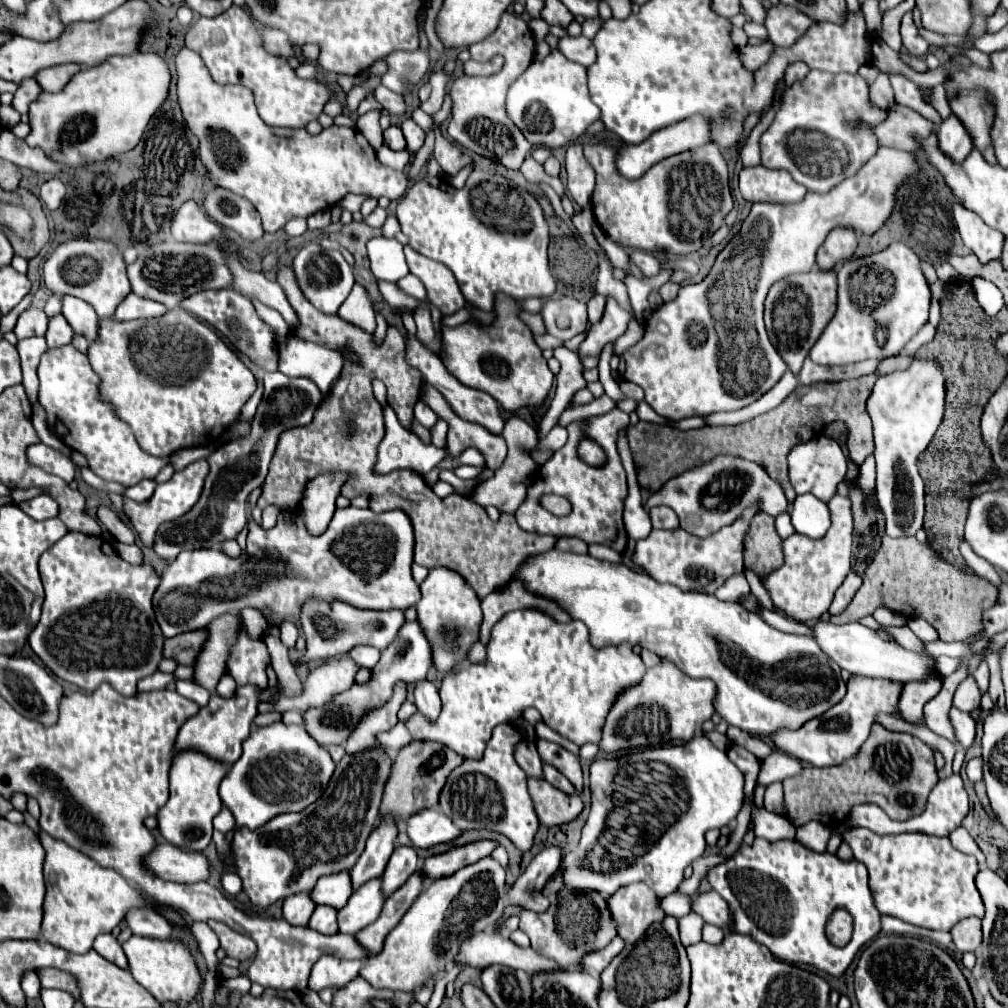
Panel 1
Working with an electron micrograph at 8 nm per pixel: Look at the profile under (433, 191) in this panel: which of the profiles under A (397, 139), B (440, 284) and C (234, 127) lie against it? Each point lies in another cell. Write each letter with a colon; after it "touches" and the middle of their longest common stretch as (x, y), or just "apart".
A: apart
B: touches (445, 267)
C: touches (402, 195)

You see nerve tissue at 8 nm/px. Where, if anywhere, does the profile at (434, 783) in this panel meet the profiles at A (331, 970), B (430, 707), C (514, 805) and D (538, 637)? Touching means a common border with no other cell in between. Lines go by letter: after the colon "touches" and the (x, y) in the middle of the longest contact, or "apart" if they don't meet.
A: apart
B: apart
C: touches (445, 782)
D: touches (441, 745)

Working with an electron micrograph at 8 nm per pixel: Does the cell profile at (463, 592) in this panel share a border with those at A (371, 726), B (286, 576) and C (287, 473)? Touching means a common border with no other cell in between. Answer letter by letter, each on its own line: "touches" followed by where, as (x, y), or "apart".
A: apart
B: touches (420, 594)
C: touches (461, 575)

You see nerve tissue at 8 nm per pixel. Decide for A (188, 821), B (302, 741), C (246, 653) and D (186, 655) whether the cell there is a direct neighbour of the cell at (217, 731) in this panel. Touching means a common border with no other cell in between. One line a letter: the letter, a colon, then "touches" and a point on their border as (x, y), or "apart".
A: touches (204, 754)
B: touches (241, 748)
C: touches (250, 684)
D: apart

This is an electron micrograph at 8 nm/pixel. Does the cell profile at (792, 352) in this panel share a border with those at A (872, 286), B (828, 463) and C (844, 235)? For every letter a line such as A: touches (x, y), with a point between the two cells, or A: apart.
A: touches (834, 313)
B: apart
C: touches (825, 271)

